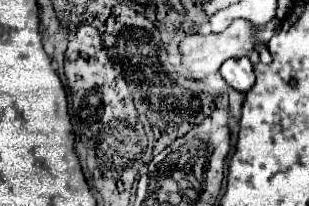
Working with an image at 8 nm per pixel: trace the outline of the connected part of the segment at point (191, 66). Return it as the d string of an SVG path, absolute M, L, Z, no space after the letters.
M275 17L271 23L263 25L263 27L255 27L251 25L251 21L247 19L237 19L233 21L225 31L221 33L207 33L207 35L189 35L181 41L181 53L185 57L185 69L189 71L189 75L193 79L203 79L207 73L215 73L219 71L219 67L227 61L227 59L239 59L239 57L247 57L249 61L259 61L259 53L257 53L257 45L267 45L269 39L277 33L279 29L279 19Z

